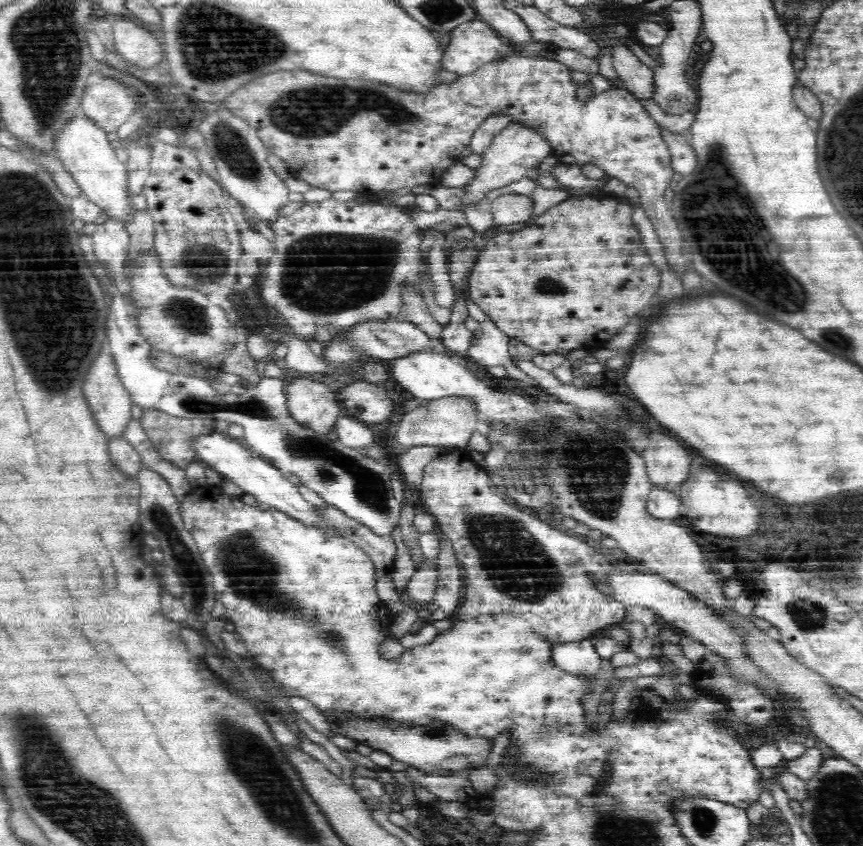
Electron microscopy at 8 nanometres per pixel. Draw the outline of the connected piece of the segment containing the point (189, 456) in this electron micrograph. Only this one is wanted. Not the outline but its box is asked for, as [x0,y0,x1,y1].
[139,406,216,471]

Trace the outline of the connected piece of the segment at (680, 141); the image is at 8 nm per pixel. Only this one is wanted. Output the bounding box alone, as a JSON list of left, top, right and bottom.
[662,129,698,175]

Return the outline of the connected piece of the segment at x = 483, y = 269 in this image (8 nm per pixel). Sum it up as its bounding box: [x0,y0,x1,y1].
[469,194,662,353]

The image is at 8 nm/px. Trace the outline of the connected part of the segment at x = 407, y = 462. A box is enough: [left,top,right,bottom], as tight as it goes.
[401,444,451,497]

